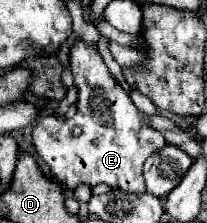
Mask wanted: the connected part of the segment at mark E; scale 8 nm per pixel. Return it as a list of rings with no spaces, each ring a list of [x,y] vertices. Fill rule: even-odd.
[[[74,42],[70,50],[70,70],[78,88],[74,118],[66,122],[40,118],[32,132],[32,144],[40,158],[48,164],[52,180],[70,192],[80,184],[90,188],[108,184],[110,188],[120,188],[122,192],[144,194],[142,166],[148,156],[168,146],[166,138],[148,124],[146,116],[110,76],[98,50],[92,50],[82,42]],[[72,128],[80,128],[82,134],[72,138]]]

